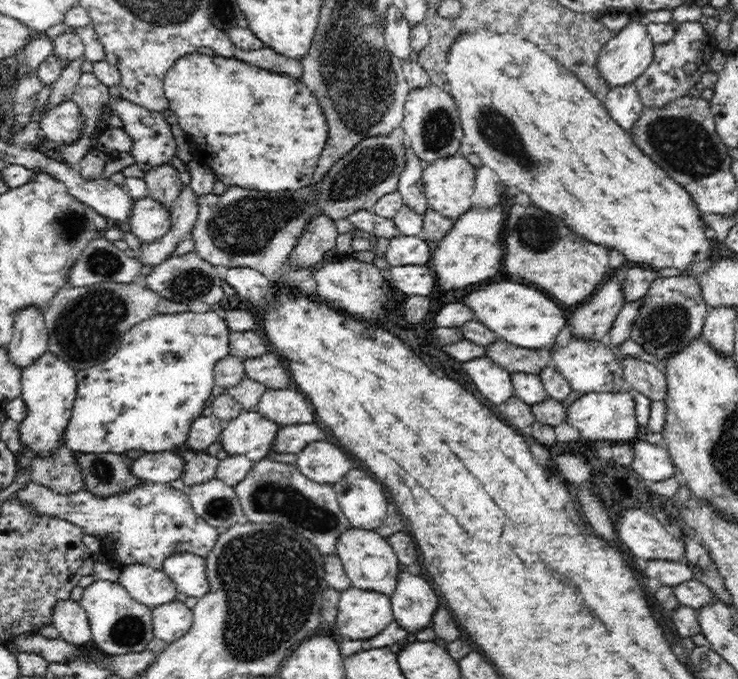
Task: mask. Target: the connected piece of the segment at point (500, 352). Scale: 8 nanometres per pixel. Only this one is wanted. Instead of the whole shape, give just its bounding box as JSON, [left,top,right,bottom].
[485,340,551,375]

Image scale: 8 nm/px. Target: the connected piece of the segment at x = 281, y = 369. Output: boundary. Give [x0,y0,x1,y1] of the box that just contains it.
[244,352,294,389]

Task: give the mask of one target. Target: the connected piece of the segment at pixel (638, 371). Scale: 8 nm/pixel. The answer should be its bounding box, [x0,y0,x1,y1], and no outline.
[621,357,667,400]

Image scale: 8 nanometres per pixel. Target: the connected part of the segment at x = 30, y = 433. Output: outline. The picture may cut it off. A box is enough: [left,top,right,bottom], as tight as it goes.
[19,350,78,456]

